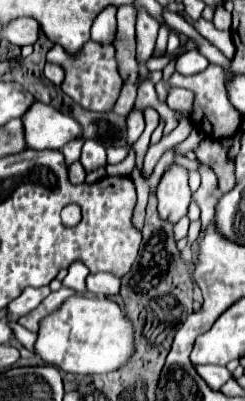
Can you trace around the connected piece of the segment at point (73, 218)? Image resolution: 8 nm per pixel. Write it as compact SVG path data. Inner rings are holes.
M70 204L61 211L62 223L65 226L75 226L81 220L81 209L76 204Z

